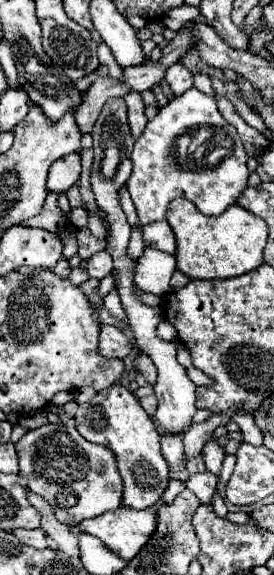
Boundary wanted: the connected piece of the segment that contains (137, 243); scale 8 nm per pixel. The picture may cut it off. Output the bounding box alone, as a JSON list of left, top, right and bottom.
[129,228,145,258]

